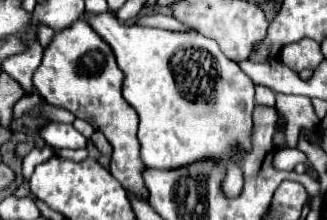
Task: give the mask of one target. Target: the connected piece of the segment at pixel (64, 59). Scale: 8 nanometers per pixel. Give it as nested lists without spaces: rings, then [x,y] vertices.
[[[75,20],[69,28],[55,32],[49,46],[43,50],[43,60],[33,74],[33,86],[43,96],[47,104],[59,106],[89,122],[97,132],[101,132],[113,146],[111,174],[121,182],[125,190],[139,192],[147,198],[147,188],[141,178],[145,164],[139,160],[139,142],[135,140],[137,114],[125,104],[121,96],[123,72],[115,64],[115,56],[107,44],[95,34],[95,30],[85,24],[85,20]]]

